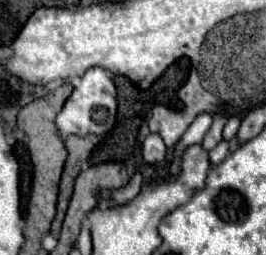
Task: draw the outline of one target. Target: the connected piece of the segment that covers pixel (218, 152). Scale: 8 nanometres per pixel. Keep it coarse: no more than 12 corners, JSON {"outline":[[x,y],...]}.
{"outline":[[220,143],[210,151],[212,167],[228,155],[230,143]]}

